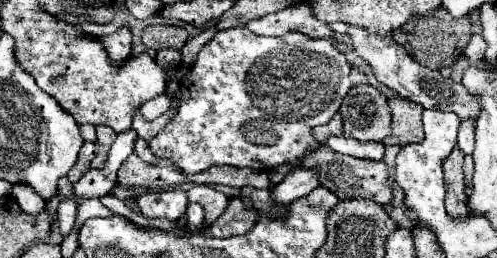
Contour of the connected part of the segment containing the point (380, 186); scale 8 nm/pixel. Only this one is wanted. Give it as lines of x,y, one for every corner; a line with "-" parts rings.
320,146
320,150
316,150
314,154
310,154
308,158
304,158
300,164
284,164
278,166
270,172
270,182
278,184
282,182
282,178
286,176
286,172
294,170
296,166
304,166
304,168
318,168
320,170
320,180
322,186
332,190
340,200
344,198
368,198
374,200
378,204
388,204
392,200
392,190
388,186
388,168
384,162
376,162
376,160
362,160
362,158
354,158
354,156
344,156
338,154
334,150
330,150
328,146

